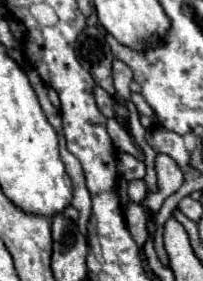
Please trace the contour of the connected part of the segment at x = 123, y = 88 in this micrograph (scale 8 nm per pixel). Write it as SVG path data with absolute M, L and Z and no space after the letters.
M114 59L112 63L112 73L114 73L114 87L116 87L116 93L120 99L130 99L130 81L132 81L132 69L120 61L120 59Z

